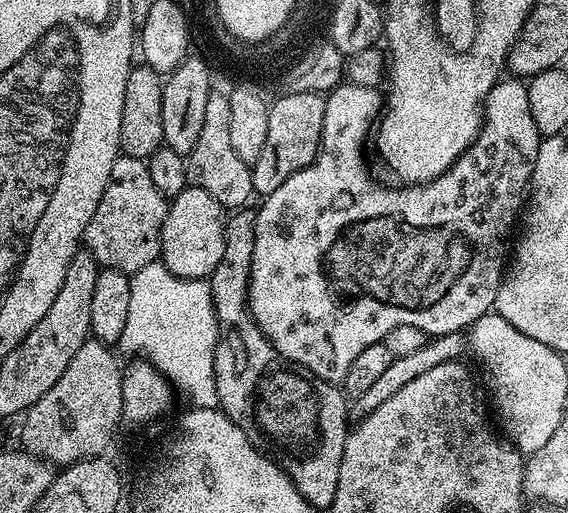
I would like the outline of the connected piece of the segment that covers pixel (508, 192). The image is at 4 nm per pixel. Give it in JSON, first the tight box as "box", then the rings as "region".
{"box":[248,78,541,382],"region":[[[520,78],[501,79],[499,84],[488,89],[488,97],[482,105],[482,123],[480,133],[474,138],[471,146],[444,171],[437,180],[429,180],[426,184],[410,184],[395,186],[396,188],[383,188],[372,181],[368,173],[368,164],[364,161],[364,143],[369,143],[374,132],[374,125],[382,115],[382,96],[376,88],[367,88],[341,82],[327,93],[322,114],[322,138],[320,139],[320,153],[298,174],[290,174],[274,194],[263,197],[261,208],[256,212],[256,225],[254,226],[254,262],[250,266],[250,282],[248,283],[248,309],[256,324],[264,332],[264,337],[272,343],[290,361],[304,369],[312,376],[333,382],[343,382],[346,370],[354,363],[354,358],[366,350],[366,346],[381,343],[384,336],[393,330],[394,326],[418,326],[419,330],[427,333],[429,337],[450,334],[451,332],[464,332],[472,327],[478,318],[489,315],[496,303],[496,295],[500,289],[500,282],[504,279],[506,271],[506,257],[510,252],[508,235],[518,224],[518,217],[525,207],[532,186],[534,174],[534,158],[538,158],[538,146],[541,142],[538,126],[534,126],[534,118],[530,115],[530,98],[528,86]]]}

